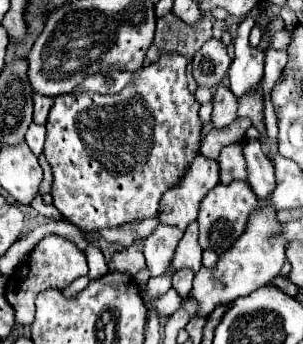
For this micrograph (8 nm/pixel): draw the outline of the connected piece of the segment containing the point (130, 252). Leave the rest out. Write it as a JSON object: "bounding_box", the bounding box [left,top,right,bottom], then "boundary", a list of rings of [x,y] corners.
{"bounding_box":[109,241,145,275],"boundary":[[[135,241],[123,253],[115,253],[113,259],[109,261],[109,269],[129,273],[129,275],[135,275],[137,271],[145,269],[145,259],[143,259],[143,253],[139,251],[139,241]]]}

